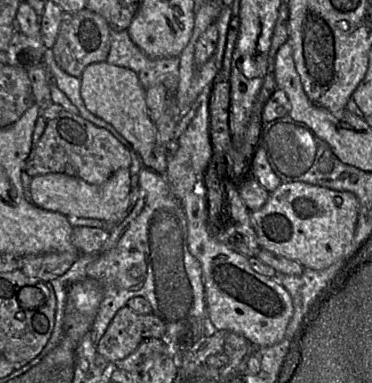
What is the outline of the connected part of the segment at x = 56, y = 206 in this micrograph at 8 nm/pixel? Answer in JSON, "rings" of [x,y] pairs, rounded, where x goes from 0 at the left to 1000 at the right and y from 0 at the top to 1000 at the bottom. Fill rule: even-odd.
{"rings":[[[347,439],[312,446],[272,483],[169,452],[126,452],[86,462],[78,488],[86,530],[110,546],[159,554],[177,564],[266,572],[282,582],[317,577],[333,564],[347,538],[352,493]]]}

